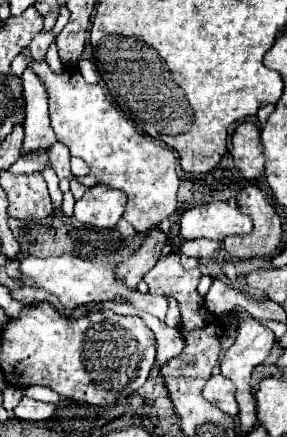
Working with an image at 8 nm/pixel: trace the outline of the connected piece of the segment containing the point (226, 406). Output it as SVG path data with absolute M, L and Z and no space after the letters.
M213 374L203 388L203 396L205 396L205 400L209 400L217 408L221 408L225 414L237 416L239 408L235 402L235 386L229 378L225 378L221 374Z

